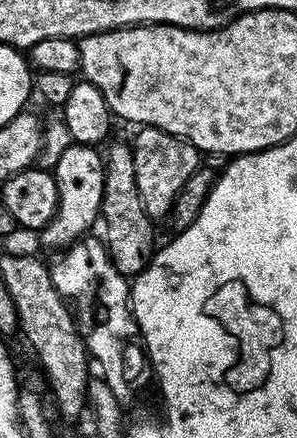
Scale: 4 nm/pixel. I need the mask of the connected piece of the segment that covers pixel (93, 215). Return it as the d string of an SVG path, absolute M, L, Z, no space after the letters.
M71 142L52 168L52 174L58 190L58 208L48 225L42 228L40 238L46 247L65 249L71 243L77 243L87 234L93 223L99 222L104 197L104 155L98 147L89 147L83 143Z

